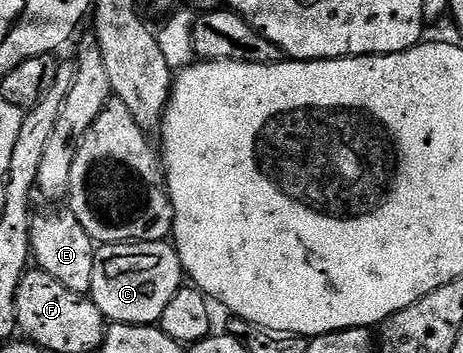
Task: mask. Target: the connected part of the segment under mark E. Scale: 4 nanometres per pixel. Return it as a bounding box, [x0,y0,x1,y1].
[31,209,97,295]

